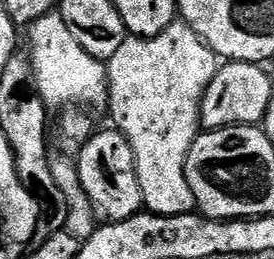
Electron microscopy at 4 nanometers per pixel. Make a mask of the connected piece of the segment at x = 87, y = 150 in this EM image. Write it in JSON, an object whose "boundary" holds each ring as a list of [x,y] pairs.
{"boundary":[[[115,127],[93,132],[92,138],[78,151],[74,164],[82,187],[105,222],[130,219],[145,208],[142,188],[139,187],[134,151],[124,134]]]}

